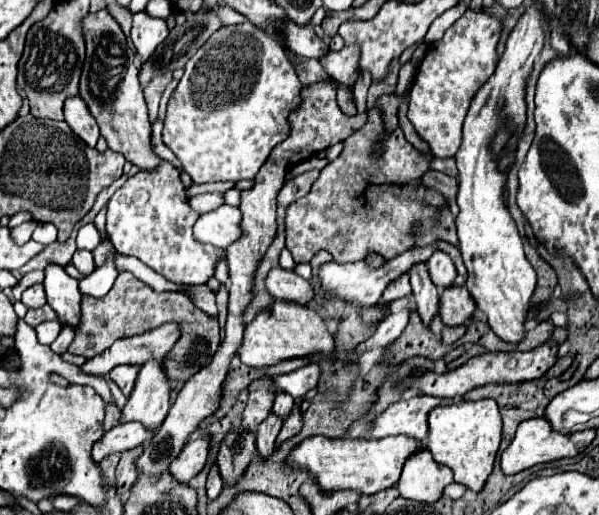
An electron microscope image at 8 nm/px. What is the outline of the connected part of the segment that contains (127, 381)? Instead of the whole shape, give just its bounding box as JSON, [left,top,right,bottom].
[110,366,140,396]

